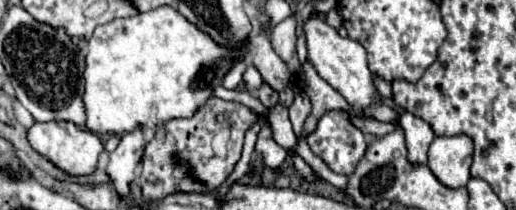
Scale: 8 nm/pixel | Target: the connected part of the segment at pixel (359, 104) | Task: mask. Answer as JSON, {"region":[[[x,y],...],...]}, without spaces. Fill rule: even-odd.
{"region":[[[309,18],[305,22],[305,36],[307,36],[307,54],[313,62],[319,76],[329,82],[349,104],[351,116],[355,118],[369,118],[365,114],[365,108],[371,104],[377,104],[381,98],[377,94],[377,88],[373,84],[373,76],[367,68],[367,52],[361,44],[357,44],[351,38],[341,38],[335,28],[327,26],[321,18]]]}

